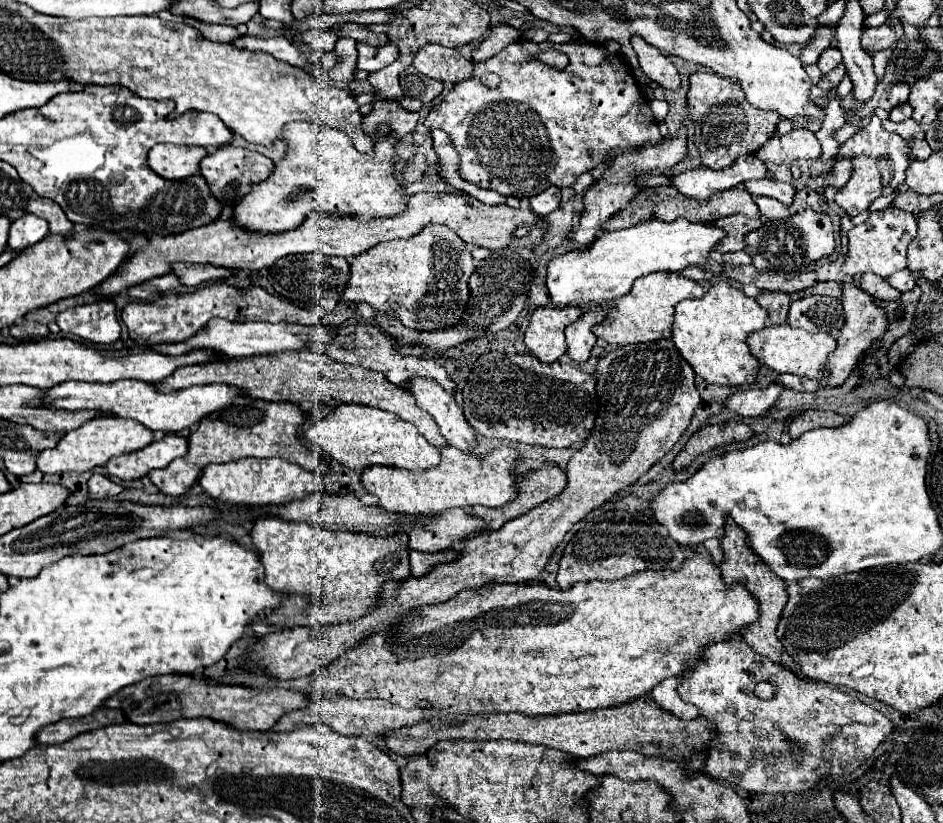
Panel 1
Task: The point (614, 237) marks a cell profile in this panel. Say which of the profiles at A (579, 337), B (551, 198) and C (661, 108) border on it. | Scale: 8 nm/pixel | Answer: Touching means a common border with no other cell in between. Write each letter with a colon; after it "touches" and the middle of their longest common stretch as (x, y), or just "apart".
A: touches (601, 303)
B: apart
C: apart

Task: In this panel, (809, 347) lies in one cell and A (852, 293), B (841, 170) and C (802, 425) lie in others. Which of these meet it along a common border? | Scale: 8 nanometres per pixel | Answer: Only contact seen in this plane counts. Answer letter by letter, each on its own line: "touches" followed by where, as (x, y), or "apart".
A: touches (823, 366)
B: apart
C: apart

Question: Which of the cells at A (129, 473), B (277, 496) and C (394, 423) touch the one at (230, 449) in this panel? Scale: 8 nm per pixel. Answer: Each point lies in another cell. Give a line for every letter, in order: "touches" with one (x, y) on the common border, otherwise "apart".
A: touches (171, 460)
B: touches (254, 458)
C: touches (307, 443)

